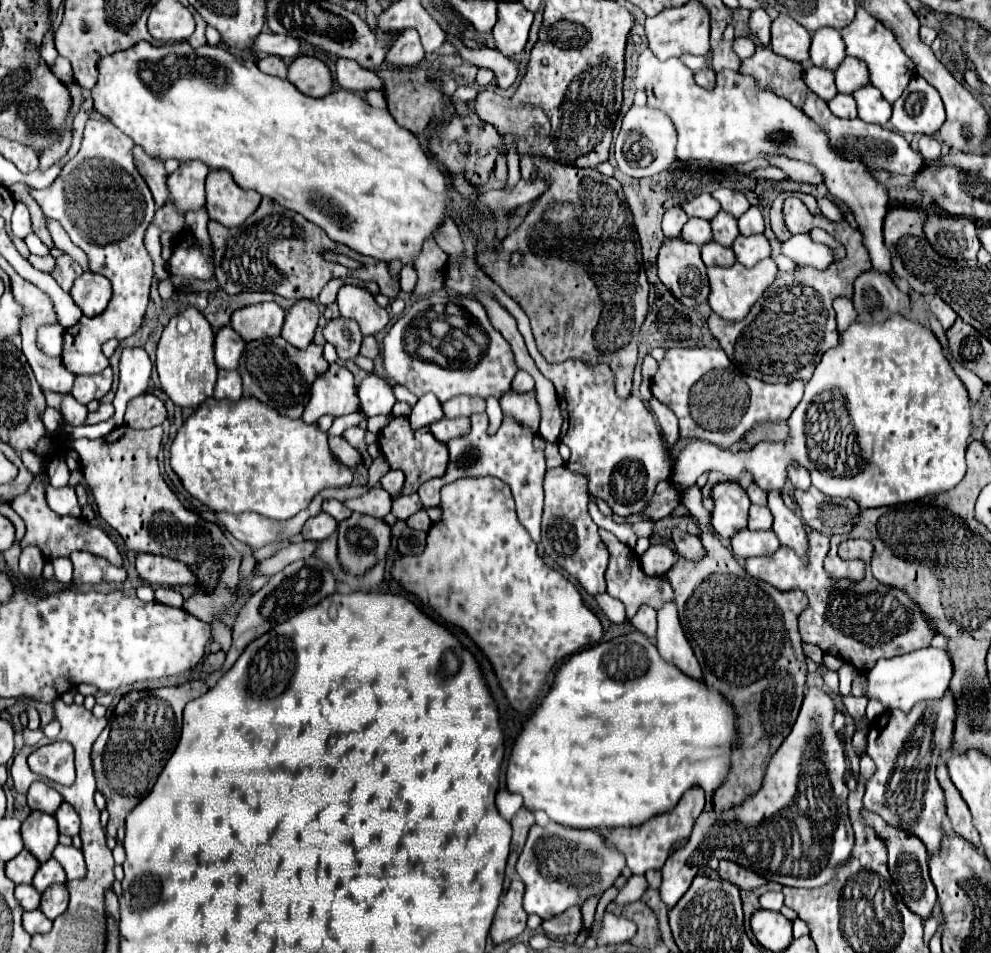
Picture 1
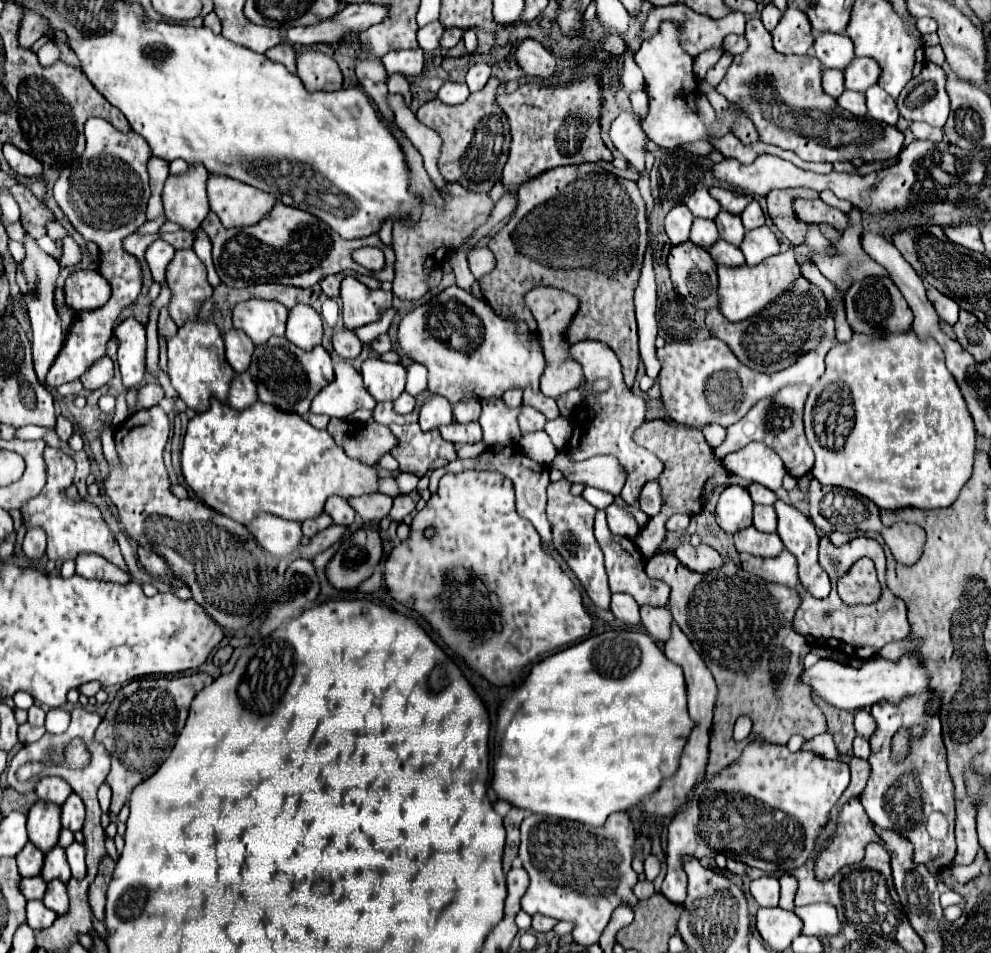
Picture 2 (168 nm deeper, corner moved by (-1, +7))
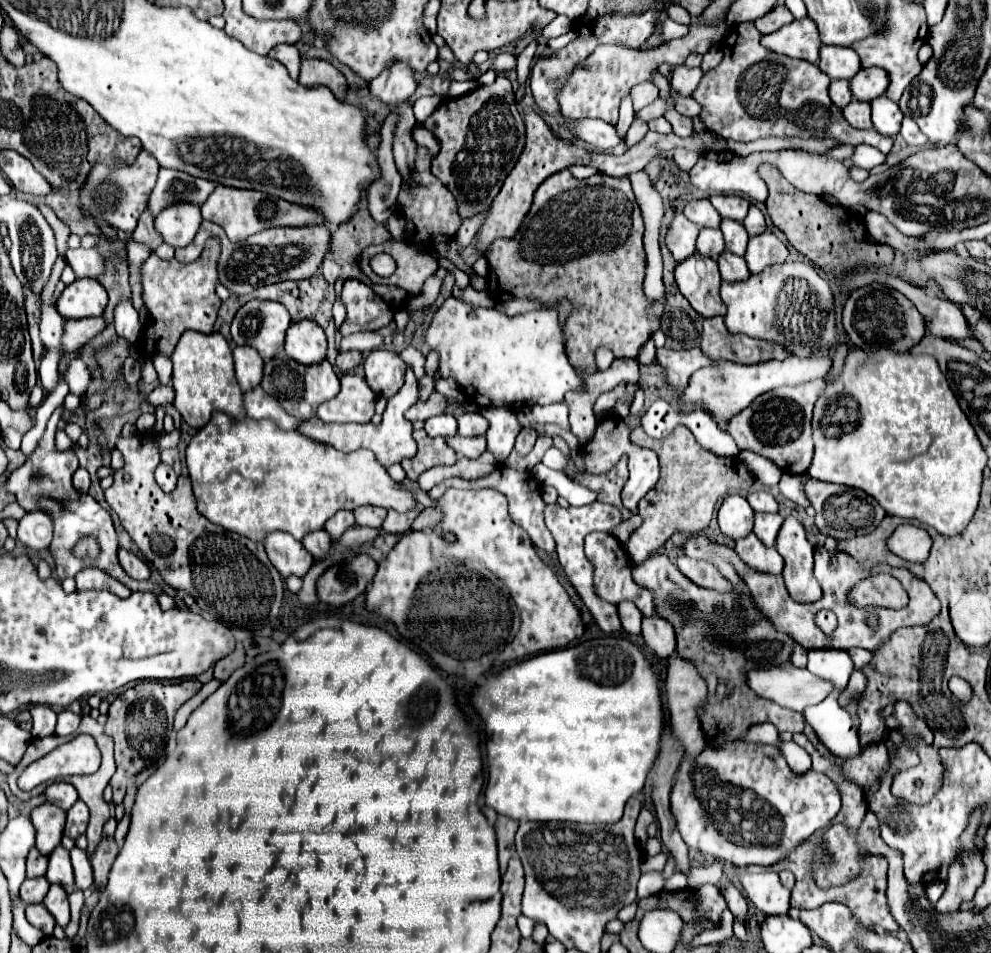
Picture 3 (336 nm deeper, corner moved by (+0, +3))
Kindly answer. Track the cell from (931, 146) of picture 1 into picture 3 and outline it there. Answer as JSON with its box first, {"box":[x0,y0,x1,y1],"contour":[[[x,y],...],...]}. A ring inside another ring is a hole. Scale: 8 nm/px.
{"box":[901,117,929,145],"contour":[[[909,117],[903,119],[901,135],[903,135],[903,139],[905,139],[909,145],[927,145],[927,143],[929,143],[929,139],[921,133],[921,129],[917,127],[917,123],[911,121]]]}

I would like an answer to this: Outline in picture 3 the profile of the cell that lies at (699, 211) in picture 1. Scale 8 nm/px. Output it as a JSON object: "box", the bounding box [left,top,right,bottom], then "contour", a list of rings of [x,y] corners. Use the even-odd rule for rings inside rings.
{"box":[685,199,721,229],"contour":[[[699,199],[699,201],[687,203],[685,205],[685,217],[699,227],[717,229],[721,223],[721,215],[715,211],[715,207],[709,203],[709,199]]]}

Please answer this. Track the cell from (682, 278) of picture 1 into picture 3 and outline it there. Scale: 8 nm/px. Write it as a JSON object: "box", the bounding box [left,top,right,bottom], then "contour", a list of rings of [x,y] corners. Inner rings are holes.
{"box":[675,253,725,315],"contour":[[[701,253],[679,261],[675,267],[675,281],[681,295],[691,303],[691,307],[703,315],[725,315],[725,303],[719,297],[719,269],[717,263]]]}

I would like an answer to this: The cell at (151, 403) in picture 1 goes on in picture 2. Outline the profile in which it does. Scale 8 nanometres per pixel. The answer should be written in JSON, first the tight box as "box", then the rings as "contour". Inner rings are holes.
{"box":[138,383,164,409],"contour":[[[146,383],[140,387],[140,393],[138,393],[138,403],[140,403],[140,409],[148,409],[148,407],[154,407],[162,401],[164,397],[164,389],[158,385],[158,383]]]}

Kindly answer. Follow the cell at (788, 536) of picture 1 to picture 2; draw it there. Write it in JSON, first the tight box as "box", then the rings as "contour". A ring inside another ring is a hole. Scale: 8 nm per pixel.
{"box":[776,501,830,599],"contour":[[[776,501],[776,513],[778,513],[778,535],[784,543],[784,547],[796,557],[798,561],[798,577],[800,583],[804,585],[804,589],[808,589],[808,593],[812,597],[824,599],[830,593],[830,579],[826,575],[826,571],[818,565],[818,535],[816,535],[816,527],[814,523],[800,513],[796,507],[786,505],[784,501]]]}

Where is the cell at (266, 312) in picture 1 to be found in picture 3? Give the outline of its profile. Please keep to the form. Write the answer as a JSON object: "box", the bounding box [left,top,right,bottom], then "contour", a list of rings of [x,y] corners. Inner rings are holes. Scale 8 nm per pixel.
{"box":[231,301,291,359],"contour":[[[249,301],[245,303],[233,323],[231,323],[231,335],[233,335],[233,341],[237,345],[249,345],[253,349],[259,351],[259,355],[263,359],[269,359],[273,357],[281,347],[283,347],[283,341],[285,341],[285,331],[287,327],[291,325],[291,317],[287,313],[287,309],[281,305],[281,303],[275,303],[275,301]]]}

